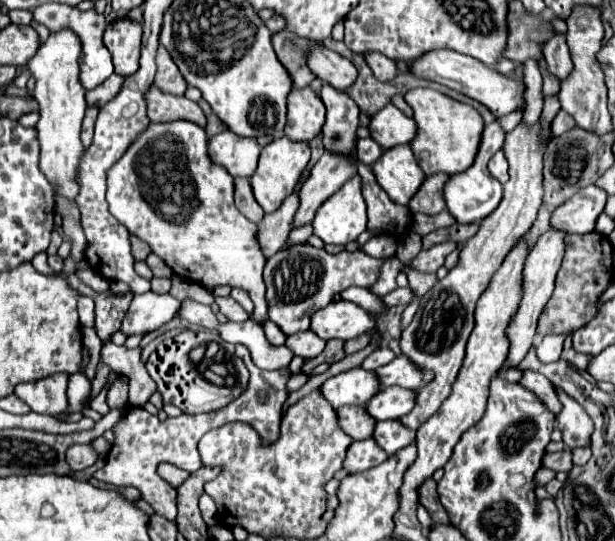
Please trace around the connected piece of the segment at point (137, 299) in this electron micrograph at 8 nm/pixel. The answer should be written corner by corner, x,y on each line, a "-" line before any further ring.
153,291
149,293
133,293
131,307
123,319
121,331
127,335
135,335
141,331
155,331
161,325
169,323
177,309
181,307
181,301
175,299
171,293
157,295

